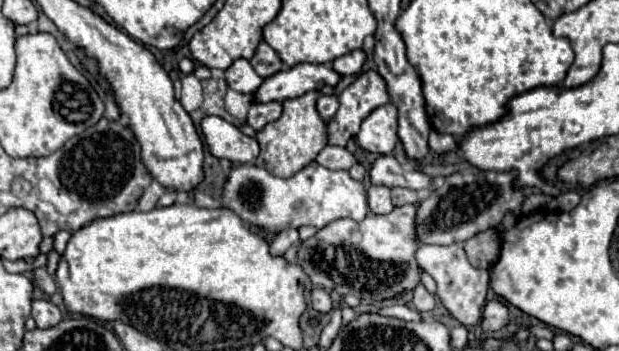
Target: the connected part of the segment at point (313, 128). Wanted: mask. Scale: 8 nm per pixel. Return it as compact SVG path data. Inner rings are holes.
M309 91L301 97L283 101L283 115L277 121L267 123L255 137L261 147L261 153L255 159L255 165L271 171L277 177L293 177L299 169L305 169L311 161L317 159L317 155L327 145L325 121L319 117L315 109L317 97L319 97L319 91Z

